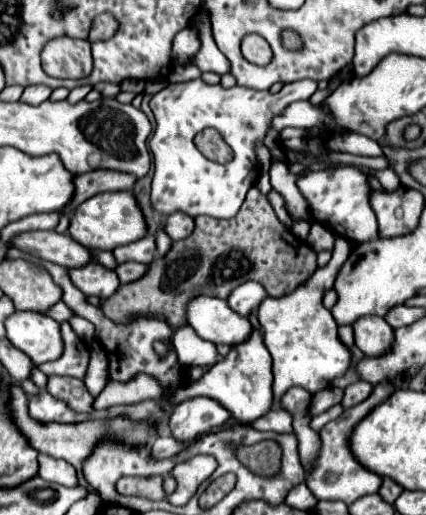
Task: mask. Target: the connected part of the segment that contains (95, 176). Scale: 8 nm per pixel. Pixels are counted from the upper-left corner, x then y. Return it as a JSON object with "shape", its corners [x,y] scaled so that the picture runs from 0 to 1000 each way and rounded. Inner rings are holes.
{"shape":[[[214,330],[204,338],[176,342],[176,384],[162,404],[148,412],[171,412],[190,392],[204,384],[237,377],[237,373],[279,373],[279,369],[312,369],[322,346],[298,334],[275,330]]]}

